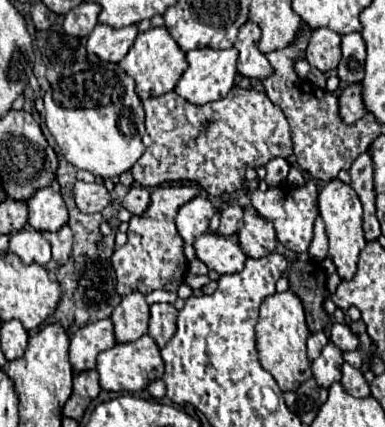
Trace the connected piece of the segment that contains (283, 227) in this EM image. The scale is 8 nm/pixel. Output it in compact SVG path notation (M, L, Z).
M306 182L302 188L270 188L266 192L256 190L252 194L252 206L260 216L270 220L276 228L278 240L292 252L306 252L312 242L312 228L318 216L318 190L314 182Z

